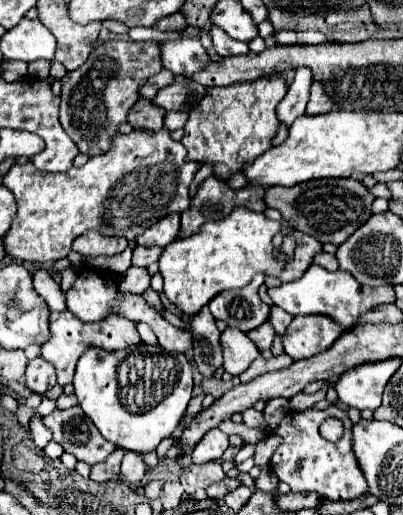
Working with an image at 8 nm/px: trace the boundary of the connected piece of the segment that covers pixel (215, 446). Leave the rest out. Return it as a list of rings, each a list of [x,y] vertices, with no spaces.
[[[214,428],[206,436],[202,436],[202,440],[194,446],[192,462],[206,464],[212,460],[220,460],[222,454],[226,452],[226,448],[228,448],[228,436],[224,432],[220,432],[218,428]]]

